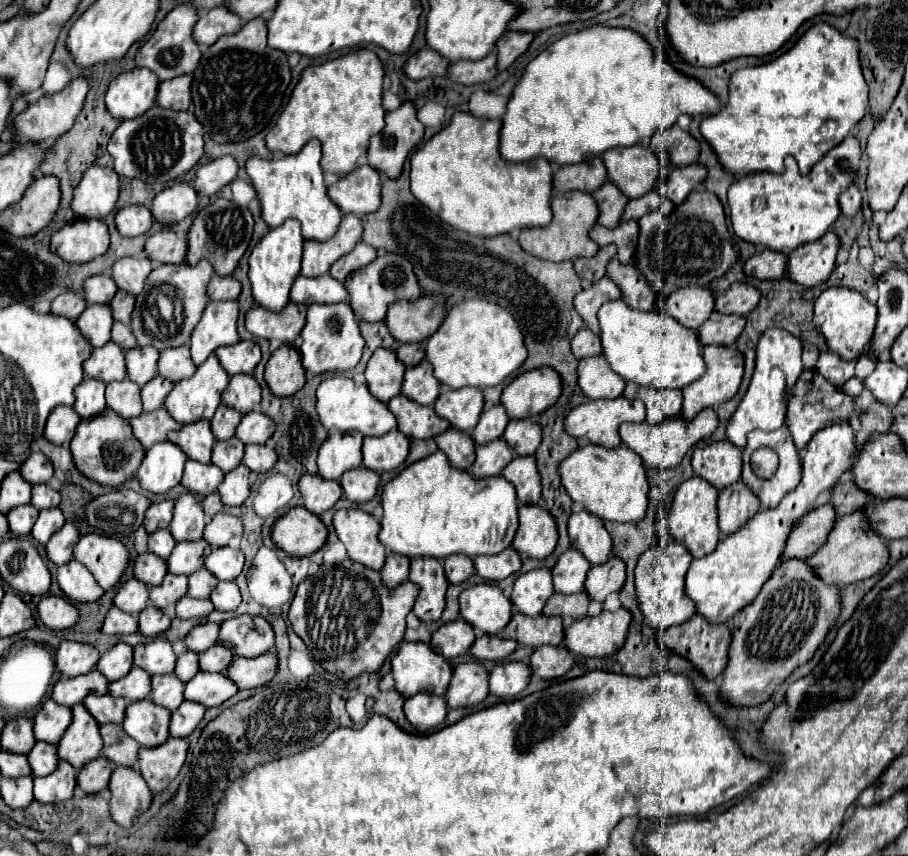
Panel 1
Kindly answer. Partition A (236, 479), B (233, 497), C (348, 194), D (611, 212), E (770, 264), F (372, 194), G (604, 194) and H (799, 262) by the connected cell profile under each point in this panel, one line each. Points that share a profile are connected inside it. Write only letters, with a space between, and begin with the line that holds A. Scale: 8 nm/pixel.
A B
C F
D G
E
H

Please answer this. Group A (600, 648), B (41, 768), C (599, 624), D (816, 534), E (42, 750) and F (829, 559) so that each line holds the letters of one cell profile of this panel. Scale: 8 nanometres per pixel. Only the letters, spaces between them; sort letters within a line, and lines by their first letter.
A C
B E
D
F

